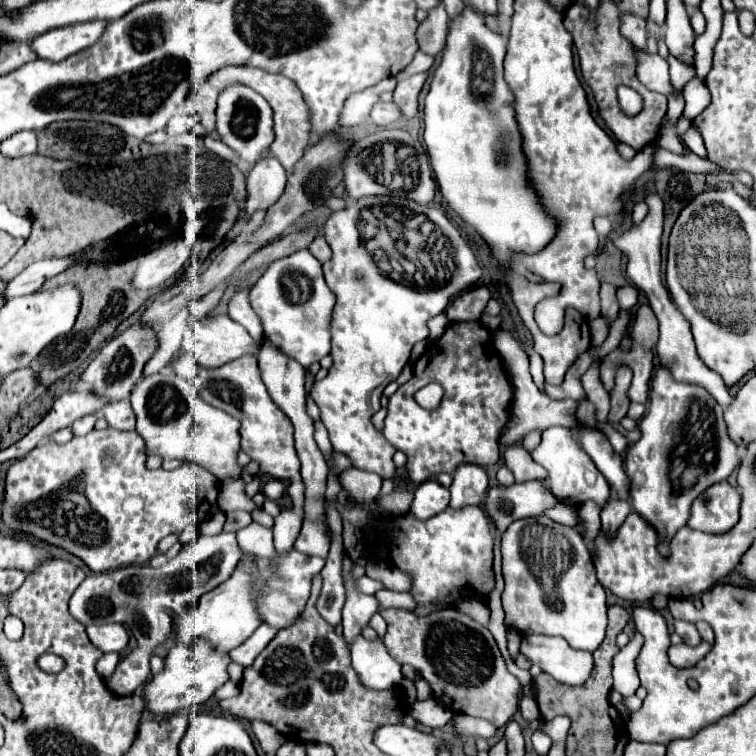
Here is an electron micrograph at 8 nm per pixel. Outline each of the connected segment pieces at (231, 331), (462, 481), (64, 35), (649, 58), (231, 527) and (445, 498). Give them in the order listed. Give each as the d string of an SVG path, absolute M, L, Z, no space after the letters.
M209 314L195 320L193 332L199 340L199 344L193 344L193 354L205 368L215 368L243 354L259 352L259 344L251 342L247 330L227 314Z
M463 464L453 474L451 484L451 508L463 506L481 506L489 488L489 478L481 466Z
M81 22L75 26L53 28L31 40L29 46L37 58L59 62L87 46L93 46L99 40L99 34L103 34L105 24L107 22Z
M637 50L637 56L639 56L637 76L645 88L665 96L679 94L671 84L669 64L665 58L661 58L659 54L649 54L647 50Z
M230 511L226 514L226 521L223 530L227 532L236 532L237 530L248 526L252 522L251 515L245 516L244 511Z
M425 480L417 490L415 490L415 500L411 503L411 512L425 520L449 506L449 490L441 486L437 480Z

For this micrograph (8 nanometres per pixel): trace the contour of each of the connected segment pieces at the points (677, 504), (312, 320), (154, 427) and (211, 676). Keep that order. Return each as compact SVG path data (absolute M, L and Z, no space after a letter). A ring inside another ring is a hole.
M659 368L655 372L653 386L651 386L649 410L647 410L645 418L639 422L639 426L643 432L639 442L631 444L625 452L625 472L629 476L629 498L631 498L633 510L659 530L659 534L663 536L659 550L661 550L661 554L667 554L667 540L671 538L671 534L675 534L675 530L679 530L681 526L687 524L693 498L697 498L697 494L703 492L707 486L727 480L727 476L737 466L737 446L731 442L731 438L727 438L723 408L703 388L675 382L671 378L671 374L667 374L667 370L663 370L663 368ZM689 466L695 466L695 478L691 478L689 486L677 488L679 484L673 482L673 476L679 474L679 478L681 478L683 470Z
M307 248L279 258L267 266L265 274L251 288L251 306L263 322L265 340L273 342L287 356L295 358L305 370L329 354L329 320L335 306L335 294L325 284L321 262Z
M151 374L143 376L133 388L131 388L131 406L137 416L137 432L145 440L147 456L161 456L163 460L183 460L183 462L195 462L215 474L223 484L231 482L239 472L241 466L237 464L239 454L239 420L227 414L225 410L219 410L211 404L207 404L195 390L191 382L187 382L181 376L175 374Z
M195 640L193 648L187 648L183 644L175 644L167 658L161 672L153 674L143 684L143 708L151 714L165 714L171 716L175 712L181 712L185 708L191 708L195 704L203 704L213 696L213 692L223 686L227 678L227 664L229 656L223 656L215 650L209 650L207 642Z

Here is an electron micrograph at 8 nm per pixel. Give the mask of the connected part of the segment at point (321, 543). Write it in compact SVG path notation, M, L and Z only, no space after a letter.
M305 518L301 534L295 540L295 548L303 554L327 558L327 554L329 554L329 522L327 522L327 518L319 518L319 520Z

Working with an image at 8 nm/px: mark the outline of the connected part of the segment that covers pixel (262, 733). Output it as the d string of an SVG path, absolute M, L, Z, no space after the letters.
M253 722L251 728L253 728L255 736L259 738L265 752L271 752L271 750L279 748L279 732L273 726L269 726L265 722Z

